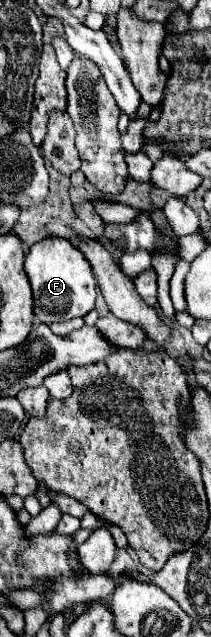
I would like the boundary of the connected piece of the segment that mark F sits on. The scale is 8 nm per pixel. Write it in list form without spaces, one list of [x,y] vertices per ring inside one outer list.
[[[44,238],[30,246],[24,262],[34,298],[34,314],[40,322],[64,322],[76,316],[86,316],[94,308],[94,274],[84,254],[66,238]]]

